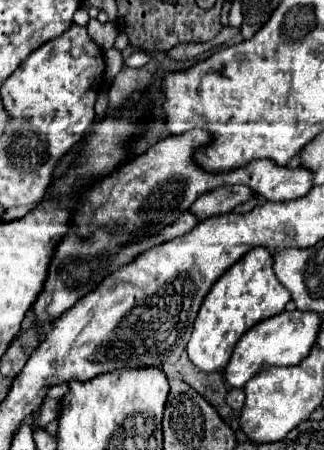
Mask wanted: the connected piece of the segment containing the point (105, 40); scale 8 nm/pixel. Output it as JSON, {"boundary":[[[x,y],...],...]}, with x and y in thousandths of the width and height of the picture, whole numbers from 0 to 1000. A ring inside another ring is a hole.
{"boundary":[[[293,40],[275,44],[269,67],[275,67],[281,89],[293,89],[293,98],[306,98],[312,111],[336,111],[336,107],[349,102],[349,93],[355,93],[355,80],[367,76],[361,53],[349,53],[349,49],[312,53],[312,49],[299,49]]]}

